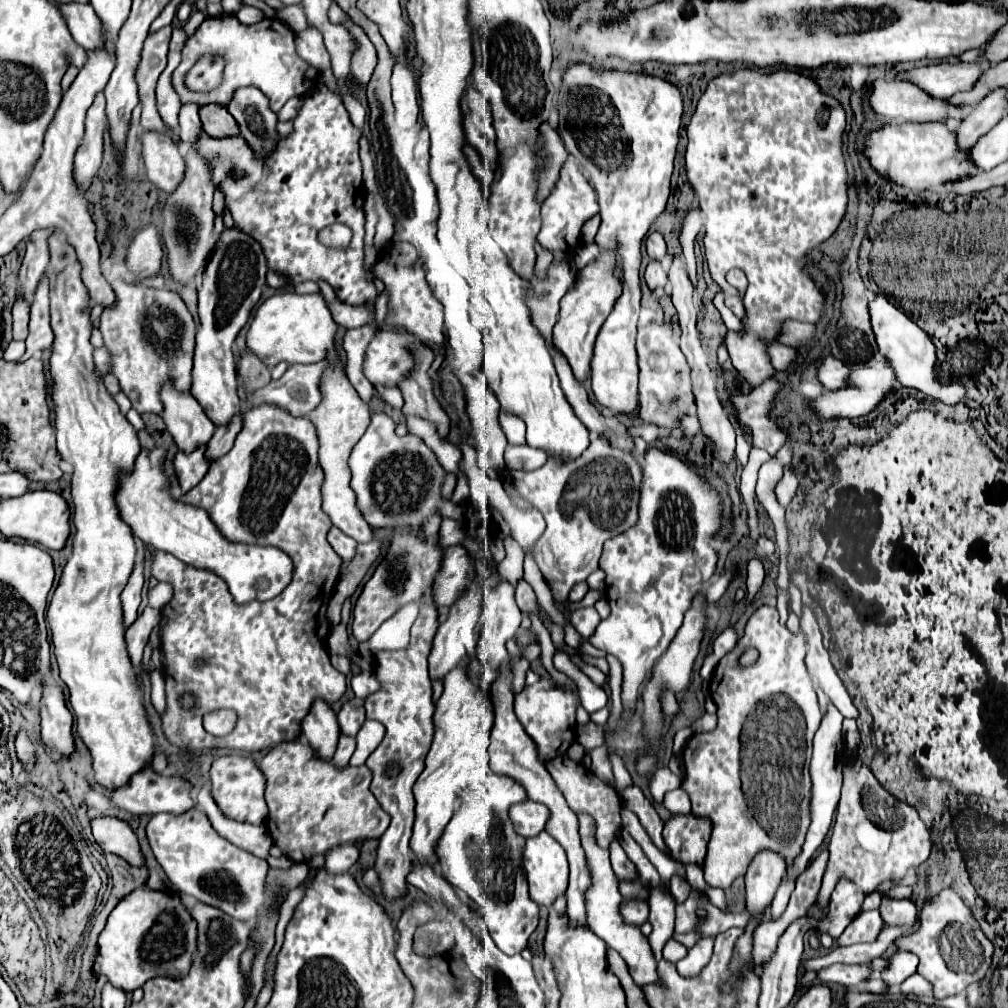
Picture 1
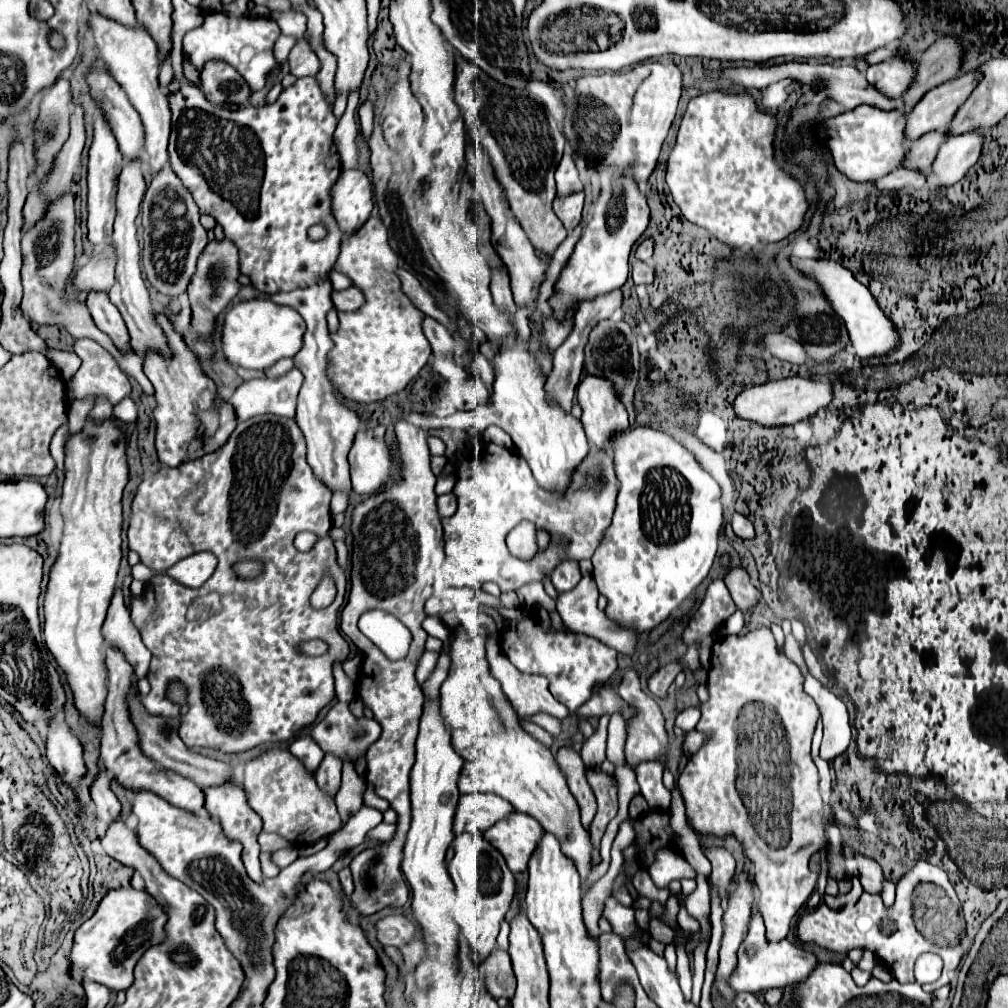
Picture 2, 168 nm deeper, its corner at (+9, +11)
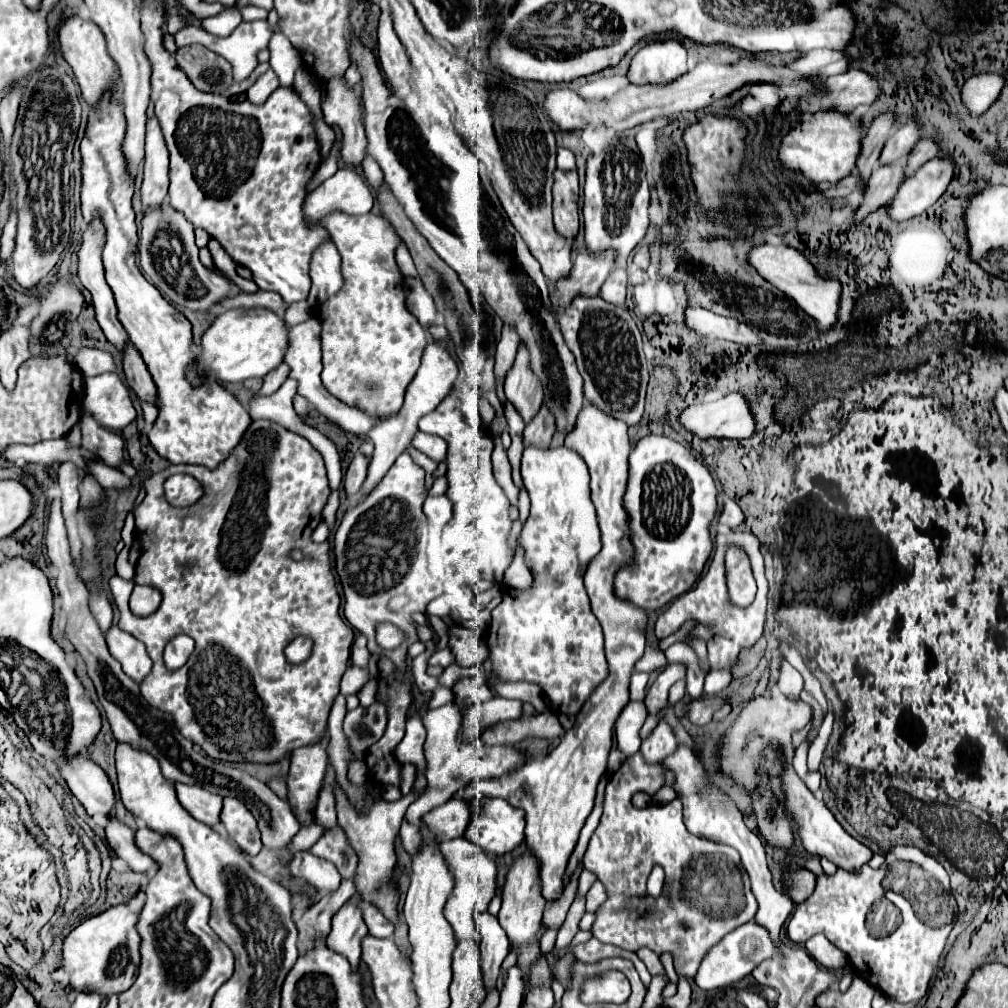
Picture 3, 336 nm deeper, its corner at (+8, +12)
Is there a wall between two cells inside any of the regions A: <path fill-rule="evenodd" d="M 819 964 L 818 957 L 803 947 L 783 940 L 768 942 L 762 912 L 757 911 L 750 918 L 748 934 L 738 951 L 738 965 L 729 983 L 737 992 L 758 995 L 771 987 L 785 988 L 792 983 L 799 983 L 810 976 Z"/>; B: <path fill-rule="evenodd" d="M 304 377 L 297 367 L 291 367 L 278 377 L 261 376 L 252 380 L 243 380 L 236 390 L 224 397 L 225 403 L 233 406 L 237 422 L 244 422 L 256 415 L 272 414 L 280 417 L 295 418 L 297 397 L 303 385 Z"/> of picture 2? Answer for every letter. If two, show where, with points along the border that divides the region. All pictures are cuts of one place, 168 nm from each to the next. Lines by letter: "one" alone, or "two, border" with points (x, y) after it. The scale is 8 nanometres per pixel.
A: one
B: one

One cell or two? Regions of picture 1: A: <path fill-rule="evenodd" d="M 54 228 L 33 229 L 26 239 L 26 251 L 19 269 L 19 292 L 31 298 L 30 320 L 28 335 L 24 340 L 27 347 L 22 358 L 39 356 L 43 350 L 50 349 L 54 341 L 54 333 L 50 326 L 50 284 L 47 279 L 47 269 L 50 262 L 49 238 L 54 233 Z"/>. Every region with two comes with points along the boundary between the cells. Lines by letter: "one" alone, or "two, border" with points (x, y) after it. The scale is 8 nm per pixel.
A: two, border (46, 272), (38, 281), (31, 297)

